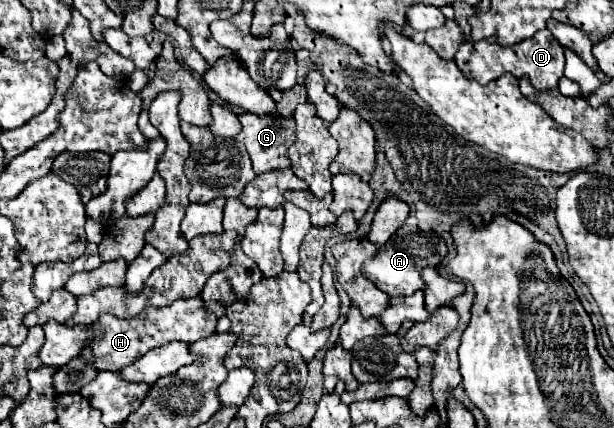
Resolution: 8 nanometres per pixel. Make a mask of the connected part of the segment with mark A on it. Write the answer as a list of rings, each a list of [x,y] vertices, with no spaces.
[[[401,226],[393,238],[383,244],[377,252],[377,256],[369,258],[365,264],[363,264],[363,272],[365,276],[375,282],[383,292],[387,292],[391,298],[395,296],[409,296],[417,290],[423,290],[425,282],[421,278],[421,272],[423,268],[427,266],[435,266],[439,264],[443,258],[447,256],[447,248],[445,248],[445,240],[431,234],[431,232],[423,232],[415,226]]]

